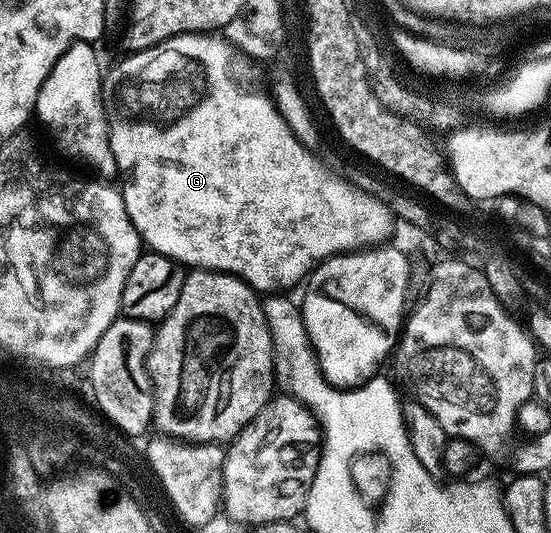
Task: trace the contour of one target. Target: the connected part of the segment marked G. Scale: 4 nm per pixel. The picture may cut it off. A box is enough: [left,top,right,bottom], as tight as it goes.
[103,33,397,293]

